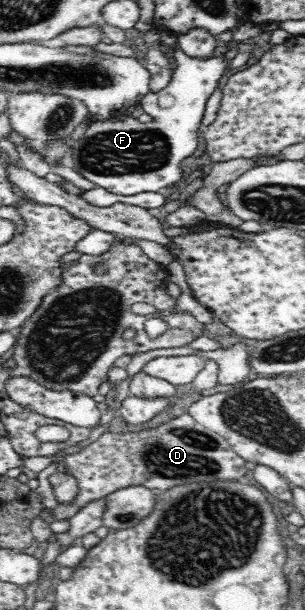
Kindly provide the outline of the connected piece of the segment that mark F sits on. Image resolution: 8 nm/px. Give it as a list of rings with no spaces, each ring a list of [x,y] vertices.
[[[180,49],[173,53],[175,63],[168,86],[144,97],[145,110],[155,121],[142,123],[127,114],[106,121],[96,120],[79,139],[69,143],[67,153],[73,160],[74,170],[96,186],[127,197],[140,192],[158,192],[188,175],[180,162],[196,152],[206,100],[218,88],[231,60],[223,54],[197,59]]]

